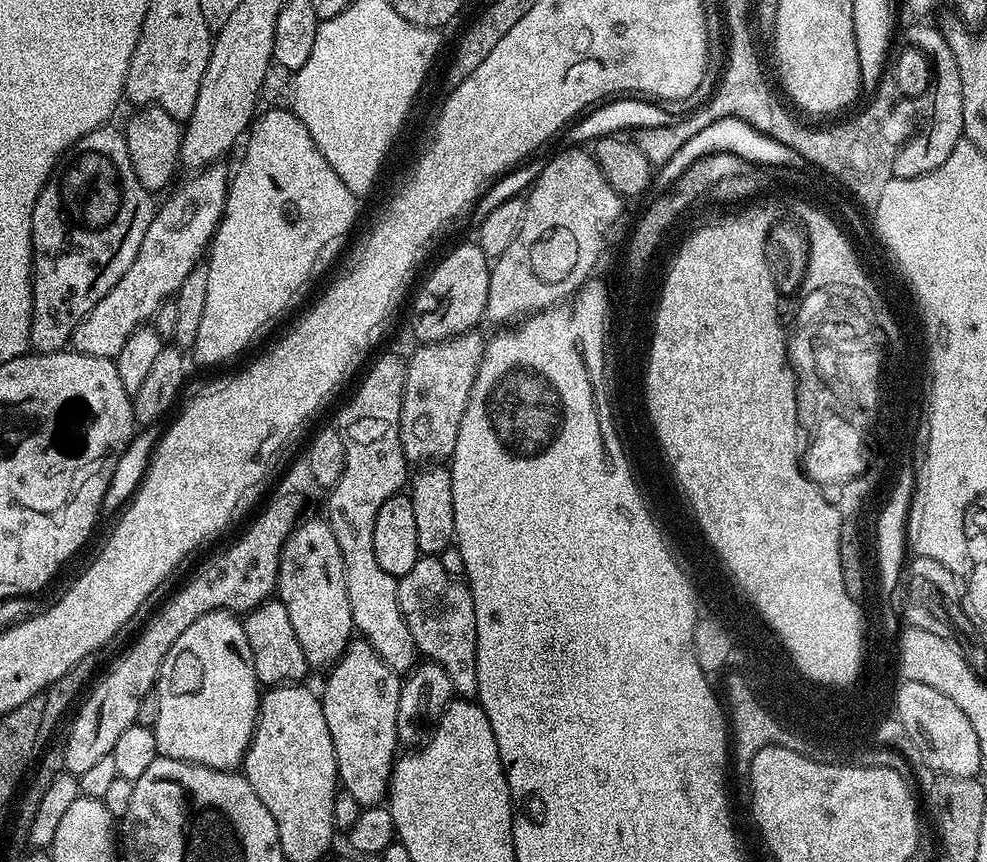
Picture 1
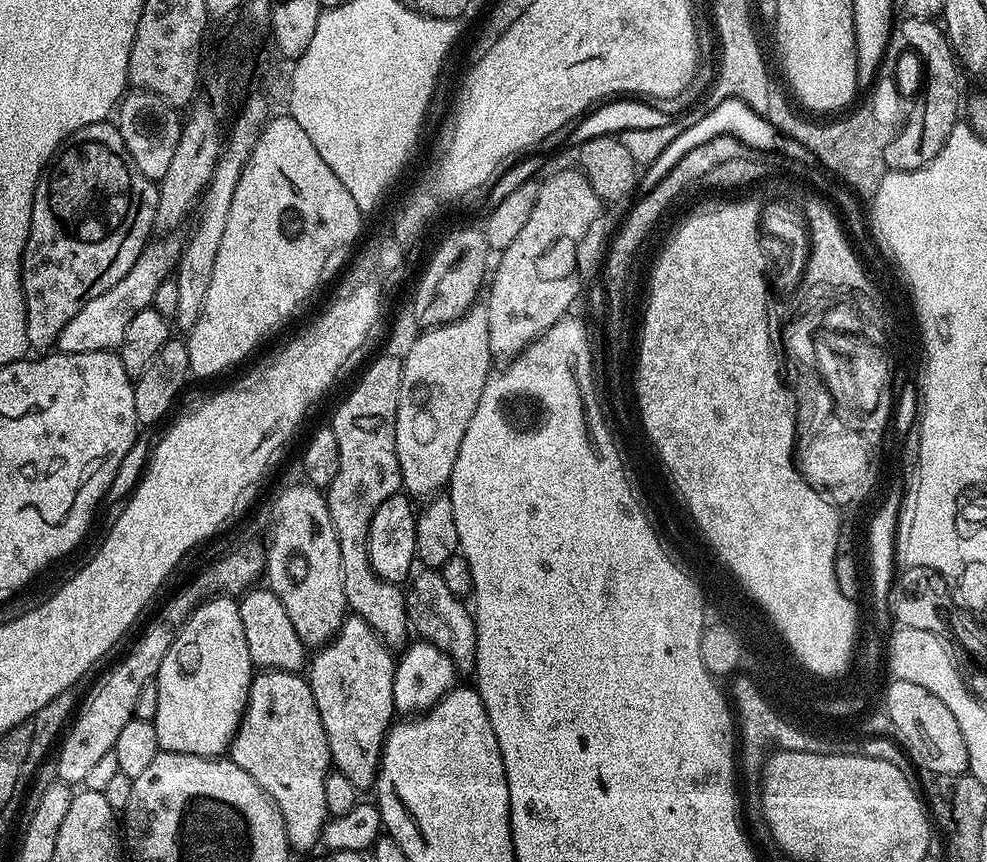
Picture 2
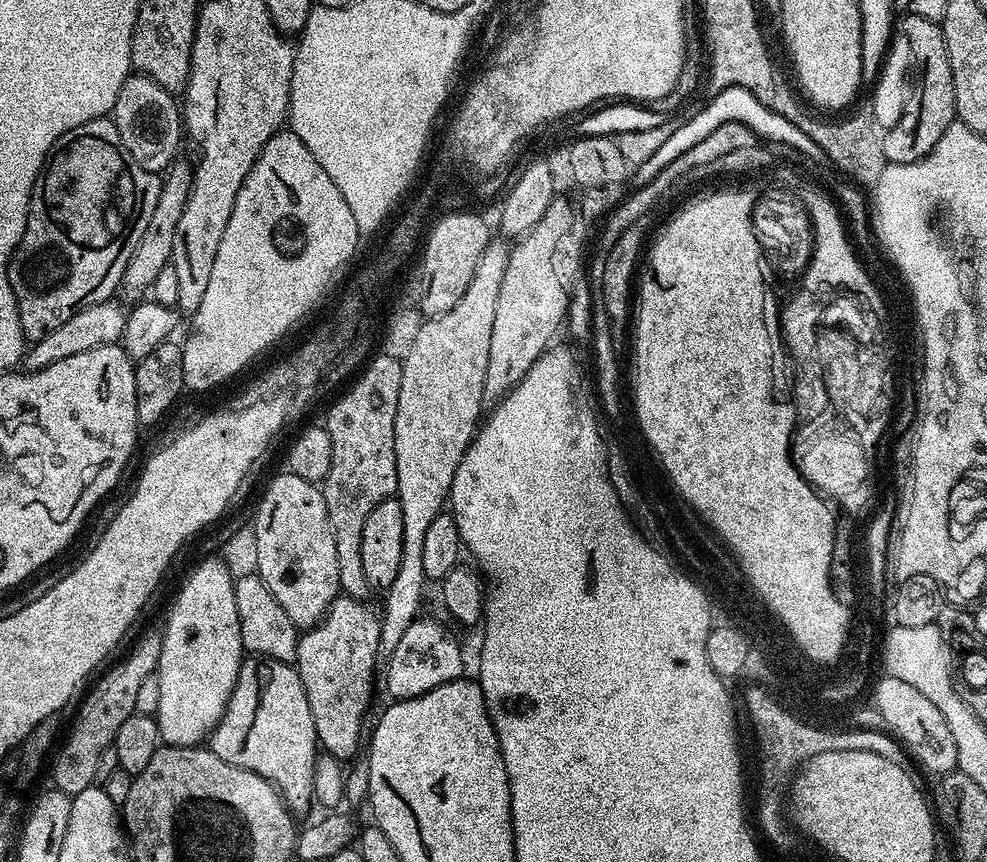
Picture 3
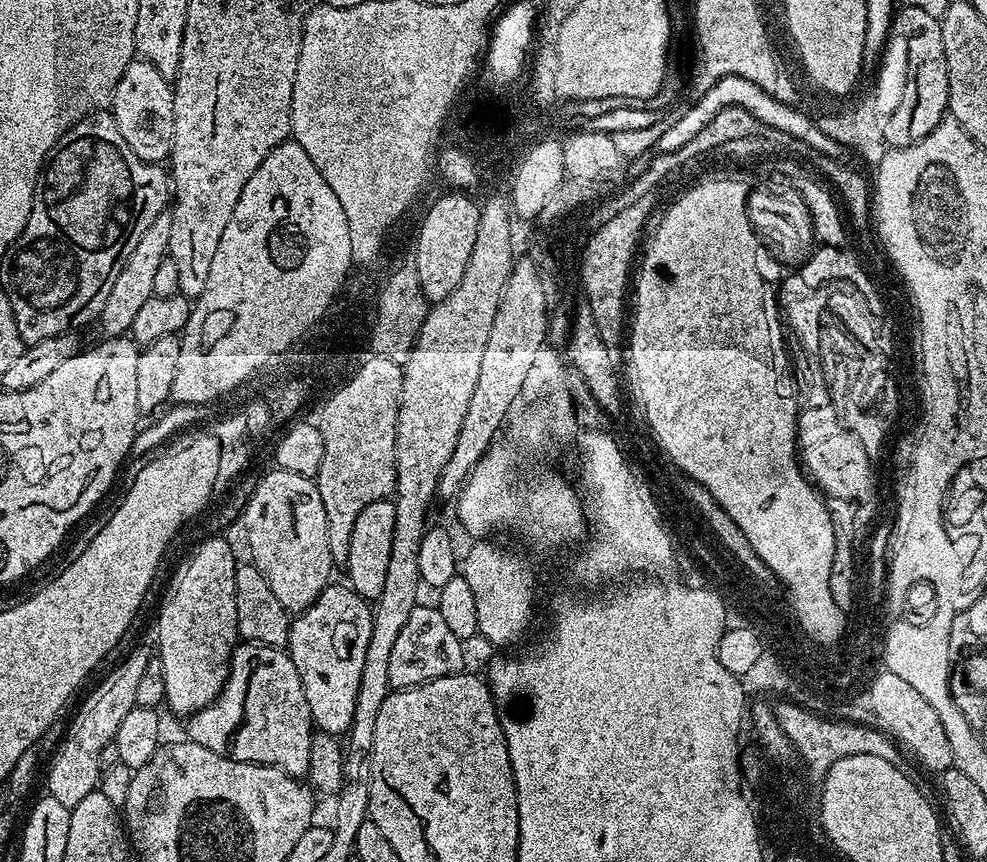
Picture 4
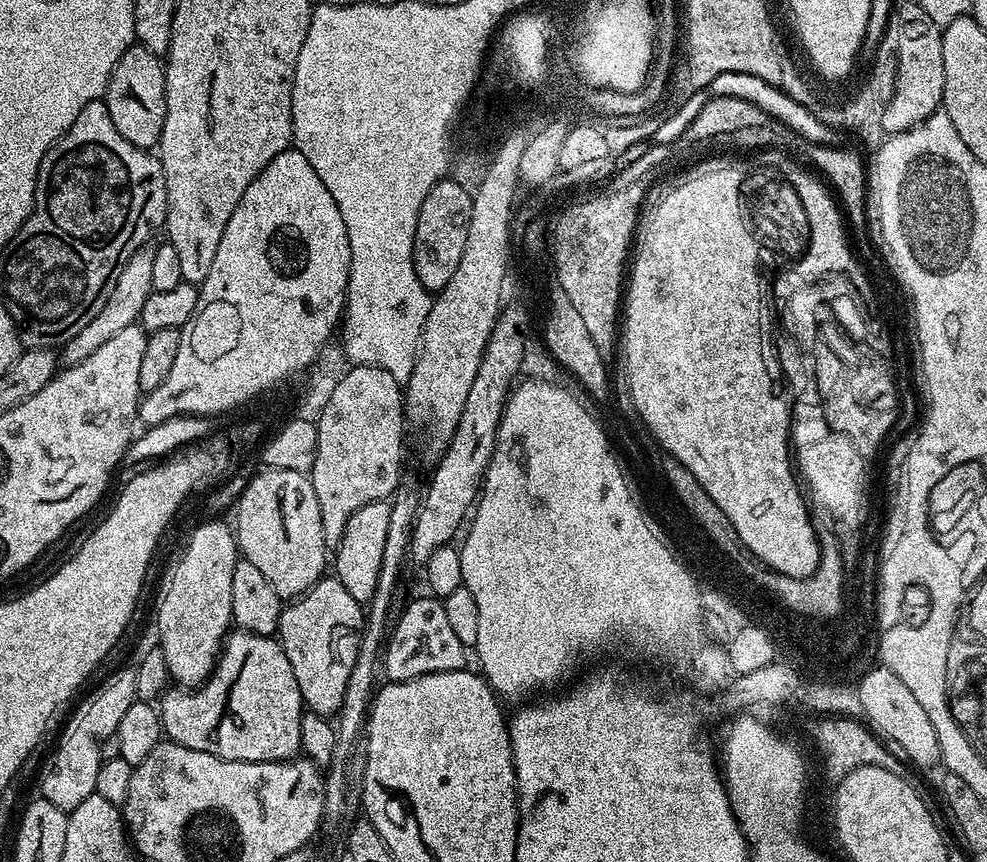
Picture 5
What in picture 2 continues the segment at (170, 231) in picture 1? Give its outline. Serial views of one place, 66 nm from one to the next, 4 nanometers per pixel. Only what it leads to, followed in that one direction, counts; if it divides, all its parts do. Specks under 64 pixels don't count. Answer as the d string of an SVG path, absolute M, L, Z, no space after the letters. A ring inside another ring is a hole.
M156 238L145 244L140 256L130 271L120 279L106 294L98 294L98 298L90 298L66 326L62 326L62 334L58 334L55 347L61 352L110 352L119 349L122 334L126 334L126 325L130 318L138 314L138 310L149 307L154 298L154 290L162 281L175 273L176 263L180 260L181 241L176 238Z

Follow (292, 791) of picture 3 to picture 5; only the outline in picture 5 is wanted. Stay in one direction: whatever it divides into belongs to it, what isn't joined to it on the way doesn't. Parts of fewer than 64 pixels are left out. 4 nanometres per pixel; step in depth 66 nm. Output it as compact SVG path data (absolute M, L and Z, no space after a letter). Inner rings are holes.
M243 630L233 631L223 645L214 676L220 680L228 680L232 676L232 668L240 669L228 688L228 701L220 712L220 721L209 732L200 728L200 720L211 718L212 711L216 708L214 701L203 700L200 696L188 697L184 693L187 691L176 686L169 687L163 693L158 711L167 739L177 744L185 744L187 748L209 752L223 760L291 761L301 751L300 720L306 709L302 694L298 690L298 682L294 678L294 670L290 670L290 662L279 639ZM184 723L188 723L188 728L180 732L176 724Z

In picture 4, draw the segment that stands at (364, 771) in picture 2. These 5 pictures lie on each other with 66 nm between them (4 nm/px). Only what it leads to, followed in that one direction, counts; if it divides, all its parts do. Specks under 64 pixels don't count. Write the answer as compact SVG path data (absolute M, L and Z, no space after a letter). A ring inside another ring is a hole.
M329 583L303 612L291 617L286 651L300 676L313 725L321 733L340 738L349 731L355 716L355 702L371 638L373 609L369 601L363 600L347 583L336 583Z

